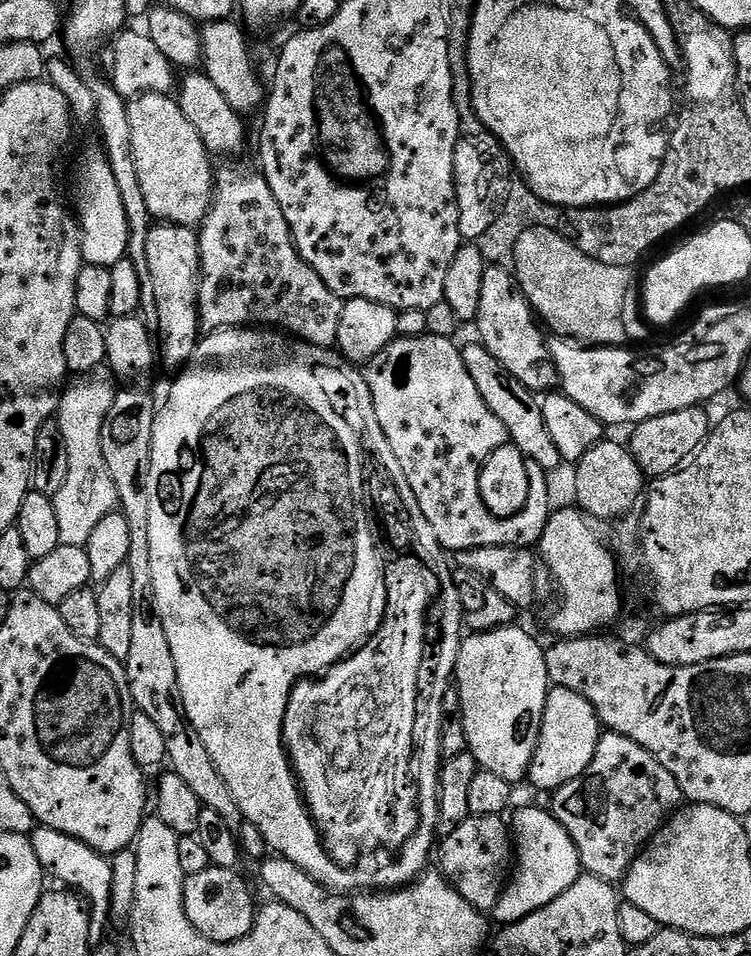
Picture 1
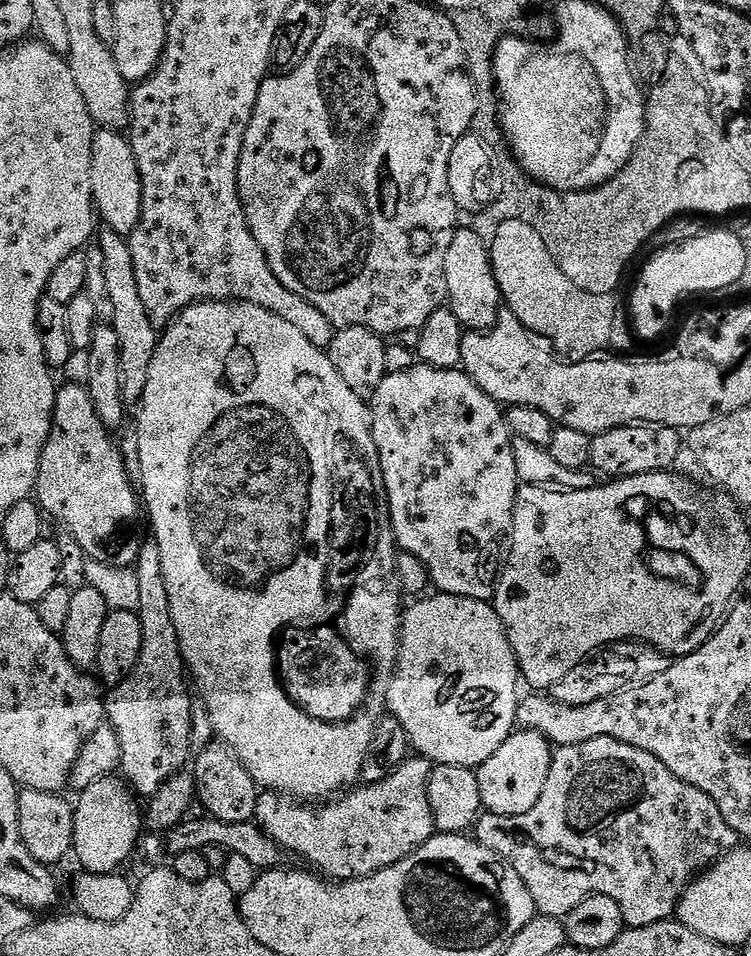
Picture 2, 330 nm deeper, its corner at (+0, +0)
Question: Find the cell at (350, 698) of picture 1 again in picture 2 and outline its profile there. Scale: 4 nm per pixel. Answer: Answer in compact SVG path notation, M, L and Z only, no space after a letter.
M292 632L288 637L288 644L284 644L284 676L288 676L289 698L303 708L307 716L313 716L316 720L339 722L349 720L351 716L365 707L364 700L369 699L367 671L362 670L351 651L344 647L338 636L332 636L332 632Z

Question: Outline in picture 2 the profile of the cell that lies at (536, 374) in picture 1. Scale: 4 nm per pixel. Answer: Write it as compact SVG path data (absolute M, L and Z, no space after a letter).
M457 227L454 242L446 250L447 307L451 308L460 327L468 332L486 332L493 328L502 312L502 301L498 282L492 269L492 253L489 245L475 227Z

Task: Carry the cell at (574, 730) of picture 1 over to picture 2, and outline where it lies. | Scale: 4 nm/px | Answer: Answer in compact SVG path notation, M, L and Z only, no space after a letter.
M513 731L506 742L502 742L502 746L498 746L498 750L494 750L494 754L490 754L490 758L486 758L486 762L475 769L484 808L494 814L507 816L517 816L526 814L526 810L534 810L534 806L538 806L538 798L542 798L542 790L546 790L553 755L553 745L542 734Z

